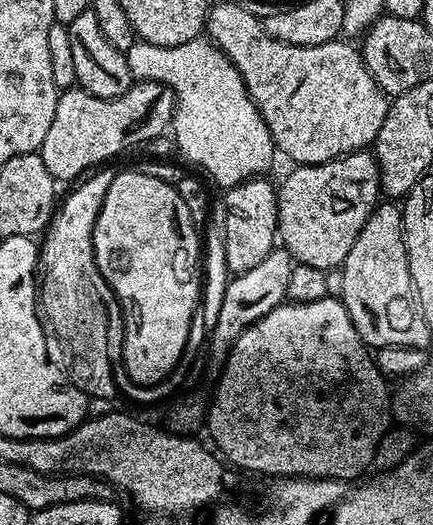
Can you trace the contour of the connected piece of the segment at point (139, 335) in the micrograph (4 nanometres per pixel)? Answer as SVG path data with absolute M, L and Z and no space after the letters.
M130 168L118 172L112 180L95 221L96 264L114 291L125 326L125 377L142 386L155 386L178 367L190 326L196 321L194 309L202 278L198 275L194 218L177 185Z

